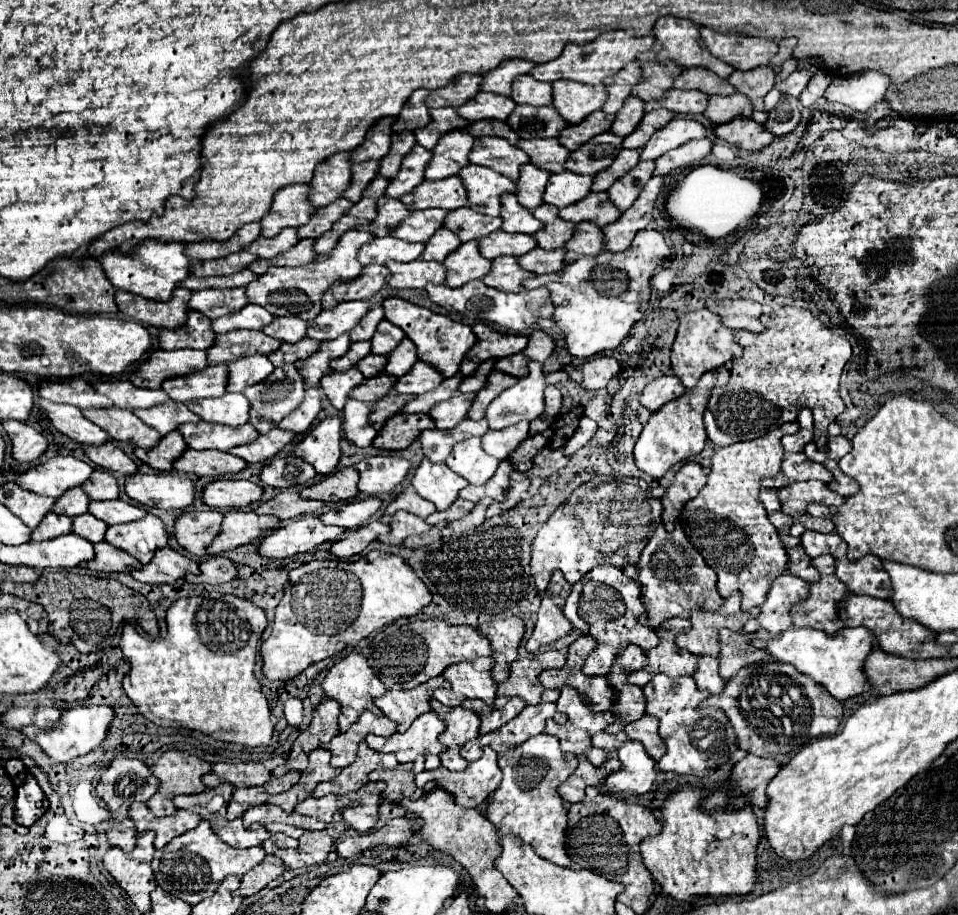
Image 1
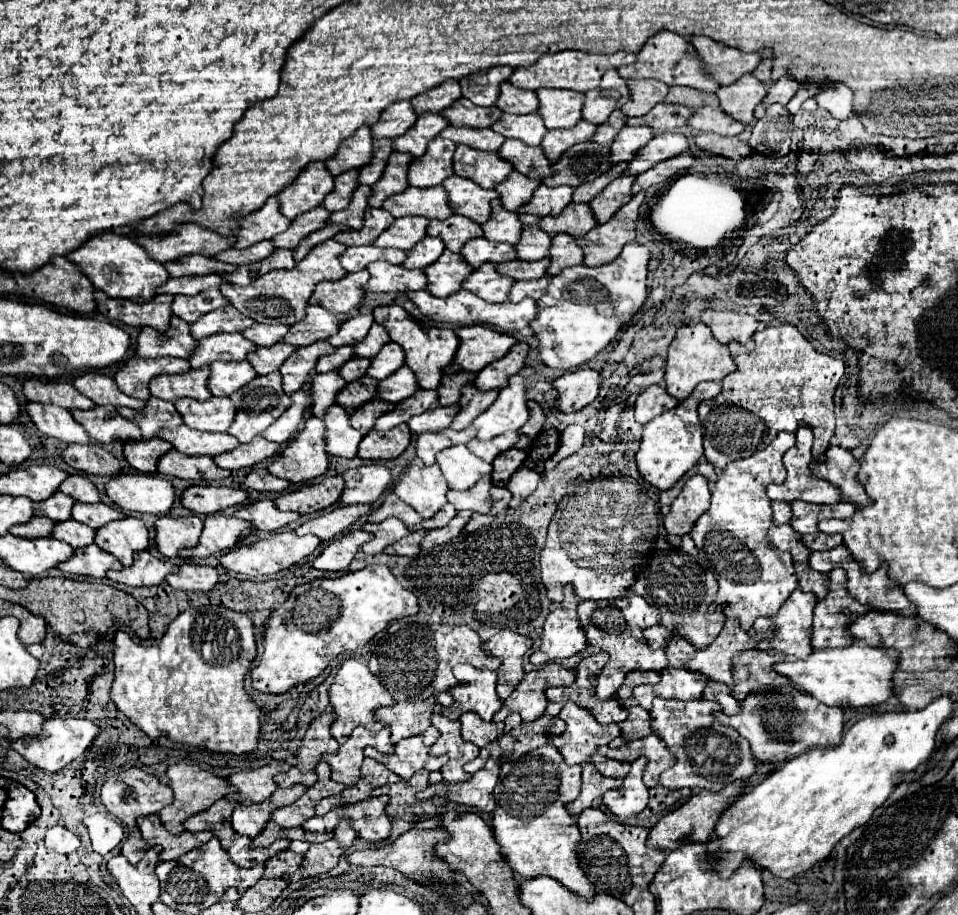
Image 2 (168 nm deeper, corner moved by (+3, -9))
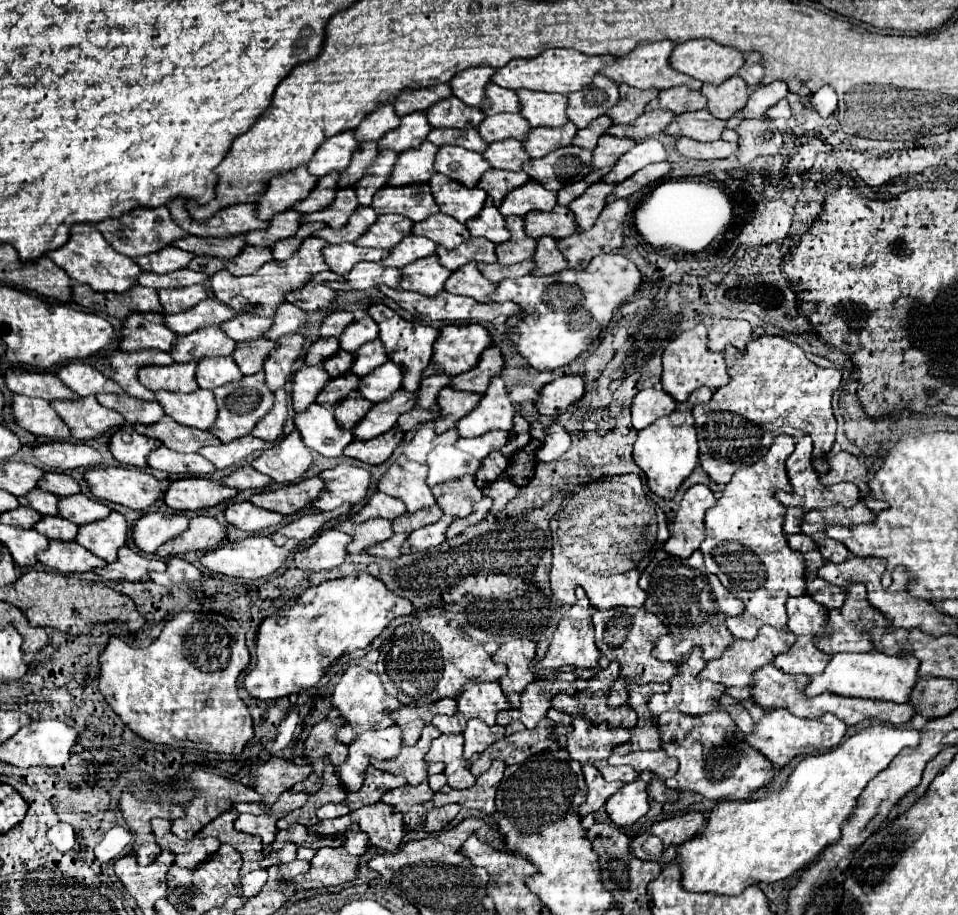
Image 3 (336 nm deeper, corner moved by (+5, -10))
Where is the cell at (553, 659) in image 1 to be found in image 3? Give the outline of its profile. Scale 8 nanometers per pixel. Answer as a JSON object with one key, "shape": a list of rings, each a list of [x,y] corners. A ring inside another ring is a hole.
{"shape":[[[563,673],[563,681],[561,679],[539,679],[539,681],[529,683],[521,695],[521,707],[501,711],[497,715],[497,723],[507,725],[519,719],[527,729],[535,729],[537,723],[551,709],[551,697],[559,693],[569,693],[569,695],[577,693],[575,679],[573,677],[569,679],[569,673]]]}

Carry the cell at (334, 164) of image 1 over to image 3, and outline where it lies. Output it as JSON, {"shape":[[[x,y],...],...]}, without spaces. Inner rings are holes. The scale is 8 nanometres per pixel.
{"shape":[[[299,165],[293,171],[275,175],[269,181],[269,189],[265,195],[257,201],[255,209],[259,209],[257,217],[263,221],[269,221],[275,213],[291,209],[297,201],[305,199],[317,183],[317,177],[313,177],[305,165]]]}

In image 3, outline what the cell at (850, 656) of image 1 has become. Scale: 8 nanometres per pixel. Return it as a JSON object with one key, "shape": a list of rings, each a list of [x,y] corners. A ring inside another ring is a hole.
{"shape":[[[879,651],[873,653],[837,653],[831,657],[827,669],[813,677],[811,685],[805,689],[807,697],[821,693],[835,693],[843,697],[863,697],[879,699],[893,703],[907,703],[911,689],[919,681],[919,661],[913,655],[885,655]]]}

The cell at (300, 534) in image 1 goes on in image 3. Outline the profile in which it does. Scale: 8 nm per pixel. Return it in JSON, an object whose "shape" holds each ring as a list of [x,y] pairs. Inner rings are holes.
{"shape":[[[255,535],[255,537],[247,537],[247,539],[241,539],[241,541],[235,541],[235,543],[221,545],[213,551],[207,551],[199,561],[201,561],[203,567],[207,567],[213,573],[239,577],[239,579],[261,579],[261,577],[267,577],[273,571],[277,571],[283,565],[283,561],[287,559],[287,555],[291,553],[291,549],[295,549],[297,545],[299,545],[297,541],[289,539],[283,547],[277,547],[269,537]]]}

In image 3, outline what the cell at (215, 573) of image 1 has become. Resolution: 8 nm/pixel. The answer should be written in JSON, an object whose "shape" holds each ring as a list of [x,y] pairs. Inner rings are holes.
{"shape":[[[171,557],[171,559],[167,559],[167,571],[163,571],[163,573],[151,571],[149,579],[159,583],[159,585],[175,585],[175,583],[187,583],[189,585],[189,583],[201,579],[201,571],[185,559]]]}

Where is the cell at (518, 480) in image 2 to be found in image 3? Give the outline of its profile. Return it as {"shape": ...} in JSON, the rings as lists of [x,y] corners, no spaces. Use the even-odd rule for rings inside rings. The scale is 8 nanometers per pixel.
{"shape":[[[505,475],[501,477],[501,479],[497,479],[497,481],[493,481],[491,485],[487,485],[485,489],[483,489],[483,495],[485,497],[491,497],[493,499],[493,507],[491,507],[491,513],[497,513],[497,511],[501,511],[515,495],[519,493],[519,487],[515,487]]]}

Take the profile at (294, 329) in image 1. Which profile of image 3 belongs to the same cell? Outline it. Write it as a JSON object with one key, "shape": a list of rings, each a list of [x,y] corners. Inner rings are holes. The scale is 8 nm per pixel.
{"shape":[[[241,313],[233,321],[225,321],[221,325],[221,331],[229,335],[235,341],[253,341],[261,337],[269,327],[271,327],[269,317],[255,317],[251,313]]]}

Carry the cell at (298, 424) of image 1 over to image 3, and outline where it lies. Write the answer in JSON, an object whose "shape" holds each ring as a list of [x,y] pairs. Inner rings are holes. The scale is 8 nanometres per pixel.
{"shape":[[[277,389],[273,395],[275,405],[271,407],[271,413],[267,413],[267,417],[263,417],[263,421],[259,421],[259,425],[255,425],[255,429],[251,431],[253,437],[263,441],[275,441],[283,433],[283,423],[287,419],[287,393],[283,389]]]}

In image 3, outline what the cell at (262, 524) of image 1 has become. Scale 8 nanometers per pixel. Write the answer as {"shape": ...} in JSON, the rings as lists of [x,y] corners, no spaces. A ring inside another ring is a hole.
{"shape":[[[201,515],[193,517],[189,521],[189,527],[183,535],[167,541],[167,545],[161,545],[155,553],[159,557],[175,557],[187,551],[209,551],[219,545],[219,541],[225,539],[225,527],[215,521],[215,517]]]}

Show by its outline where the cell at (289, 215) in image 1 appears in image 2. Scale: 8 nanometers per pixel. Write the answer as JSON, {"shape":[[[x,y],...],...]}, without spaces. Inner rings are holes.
{"shape":[[[271,196],[263,208],[253,212],[253,216],[243,218],[241,230],[237,232],[237,242],[235,248],[249,248],[261,240],[269,240],[281,232],[285,232],[291,224],[287,216],[281,214],[279,210],[279,198]]]}

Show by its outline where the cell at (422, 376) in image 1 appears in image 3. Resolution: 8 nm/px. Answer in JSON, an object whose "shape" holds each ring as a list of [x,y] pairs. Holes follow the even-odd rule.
{"shape":[[[387,361],[379,369],[371,371],[369,375],[359,377],[359,389],[357,391],[367,401],[379,403],[379,401],[385,401],[389,395],[393,395],[395,391],[399,391],[401,381],[403,381],[401,369],[395,363]]]}

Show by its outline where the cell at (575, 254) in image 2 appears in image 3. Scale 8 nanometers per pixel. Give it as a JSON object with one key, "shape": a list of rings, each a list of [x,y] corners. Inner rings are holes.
{"shape":[[[551,237],[537,239],[537,249],[535,249],[533,261],[535,261],[535,269],[531,271],[531,275],[537,275],[537,277],[553,275],[553,273],[567,269],[567,261],[559,253],[557,241]]]}

